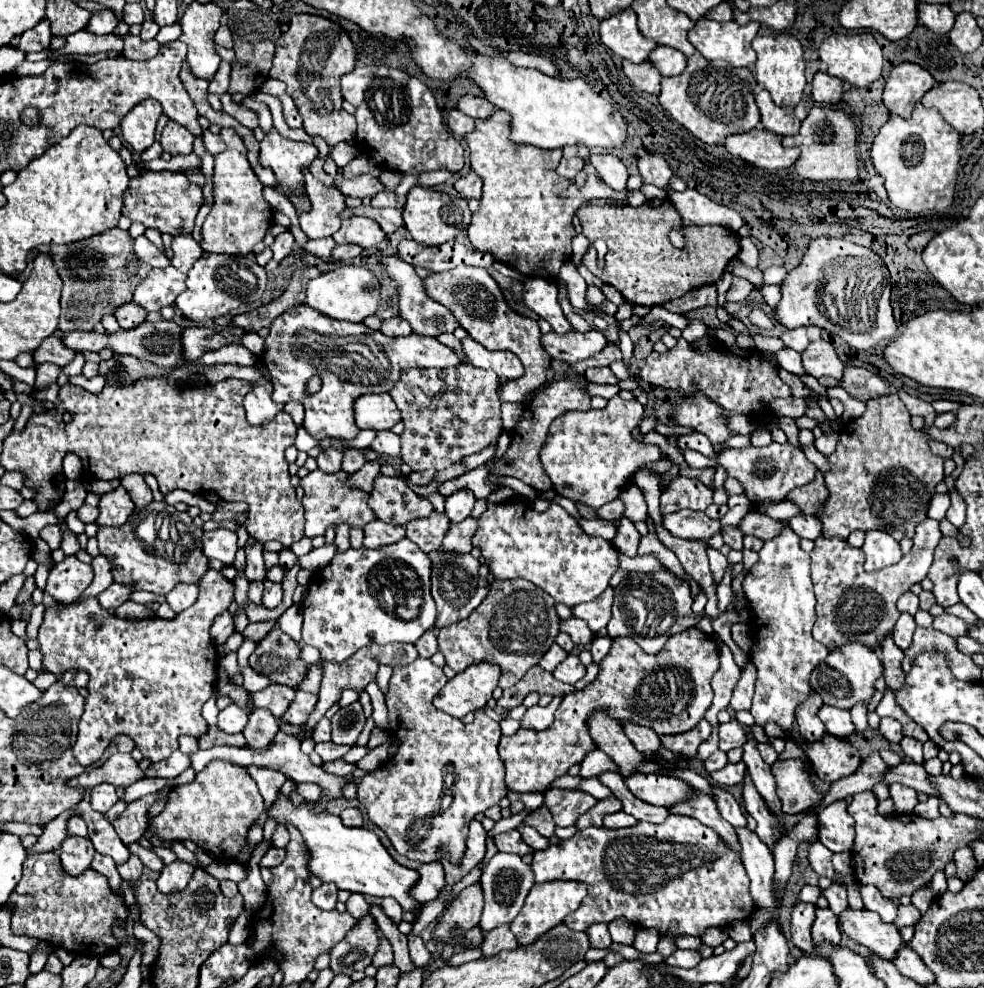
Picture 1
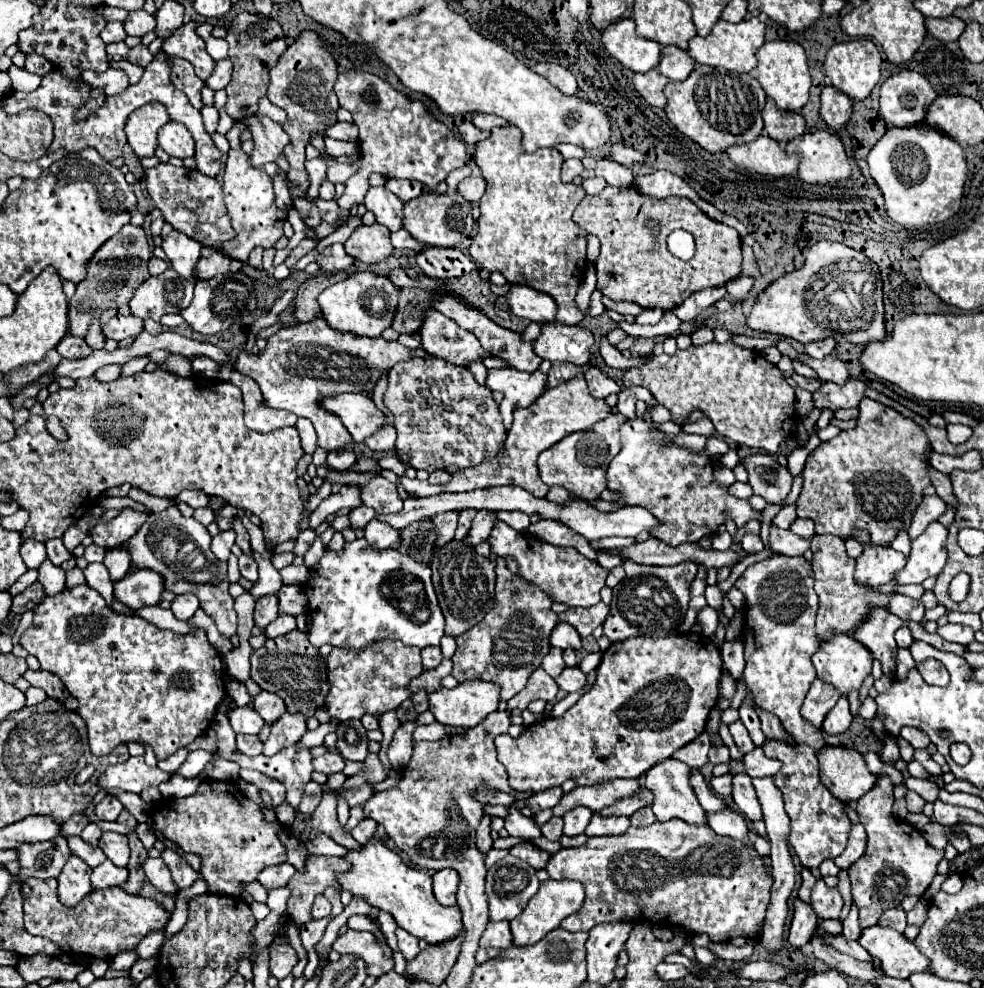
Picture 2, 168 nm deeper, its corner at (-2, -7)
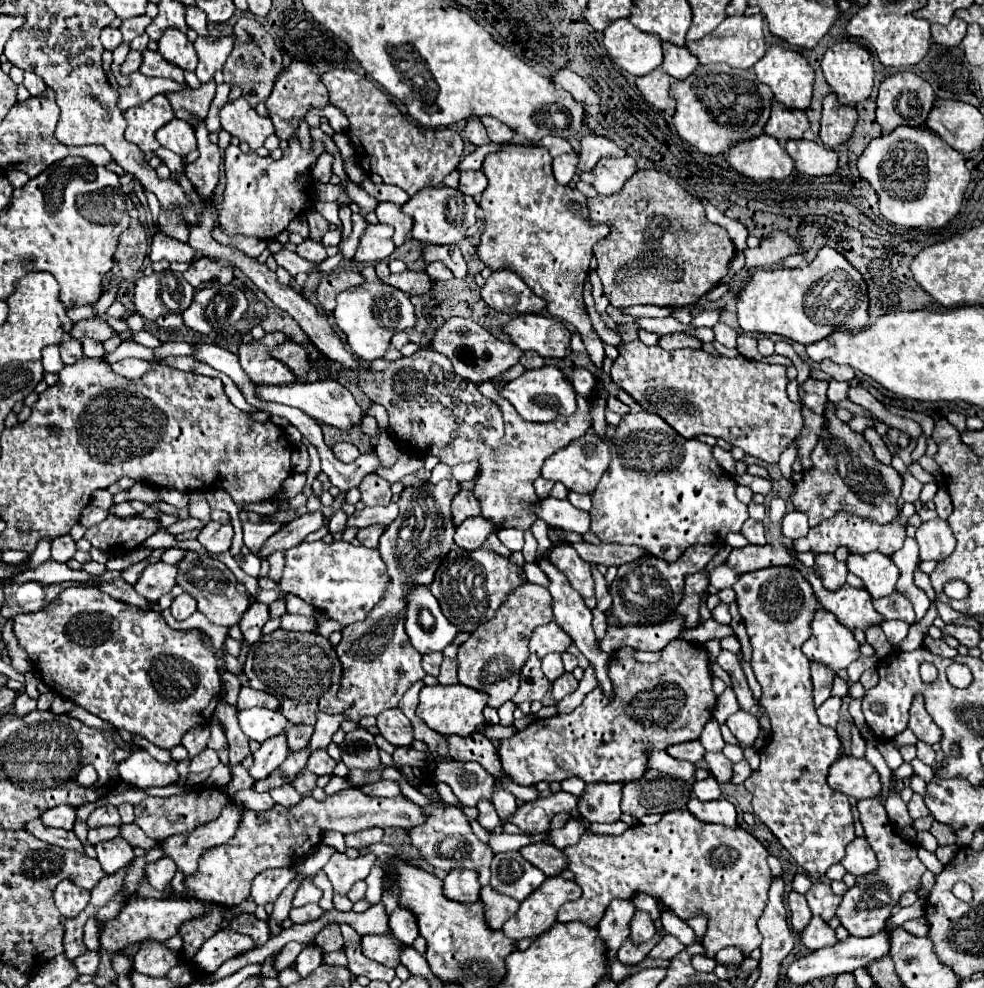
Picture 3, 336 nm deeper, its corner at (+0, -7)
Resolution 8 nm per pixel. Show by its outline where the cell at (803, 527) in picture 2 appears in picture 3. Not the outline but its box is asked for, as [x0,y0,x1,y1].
[782,512,808,540]

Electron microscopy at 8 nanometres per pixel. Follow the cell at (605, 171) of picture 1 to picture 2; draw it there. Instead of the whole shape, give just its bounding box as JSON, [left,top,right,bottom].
[596,160,634,188]

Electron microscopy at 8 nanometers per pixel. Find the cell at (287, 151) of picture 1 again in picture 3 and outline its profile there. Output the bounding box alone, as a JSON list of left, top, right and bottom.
[220,98,274,152]

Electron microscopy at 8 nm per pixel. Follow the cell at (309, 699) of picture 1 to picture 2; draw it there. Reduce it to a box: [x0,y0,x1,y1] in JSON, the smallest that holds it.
[264,714,306,756]

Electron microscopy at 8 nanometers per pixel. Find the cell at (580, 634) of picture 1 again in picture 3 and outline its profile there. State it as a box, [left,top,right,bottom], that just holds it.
[530,620,572,658]

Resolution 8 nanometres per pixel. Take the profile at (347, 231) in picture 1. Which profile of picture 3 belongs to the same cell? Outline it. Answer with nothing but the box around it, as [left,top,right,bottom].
[354,224,396,264]

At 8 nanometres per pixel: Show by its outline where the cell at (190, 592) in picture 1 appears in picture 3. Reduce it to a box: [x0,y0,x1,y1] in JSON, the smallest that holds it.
[170,592,196,620]

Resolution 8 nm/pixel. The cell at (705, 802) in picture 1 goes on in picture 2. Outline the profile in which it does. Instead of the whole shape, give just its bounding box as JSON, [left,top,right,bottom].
[646,758,706,824]

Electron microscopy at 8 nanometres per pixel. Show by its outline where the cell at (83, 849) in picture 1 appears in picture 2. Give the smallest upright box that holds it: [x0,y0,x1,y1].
[58,856,92,906]

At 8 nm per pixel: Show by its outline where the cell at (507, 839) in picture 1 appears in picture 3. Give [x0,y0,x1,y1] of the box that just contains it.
[520,844,566,876]

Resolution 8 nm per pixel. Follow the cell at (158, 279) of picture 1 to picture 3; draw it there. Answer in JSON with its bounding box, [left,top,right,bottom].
[134,272,194,320]

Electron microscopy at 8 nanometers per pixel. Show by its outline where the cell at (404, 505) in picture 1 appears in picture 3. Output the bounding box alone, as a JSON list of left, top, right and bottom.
[358,474,392,506]

